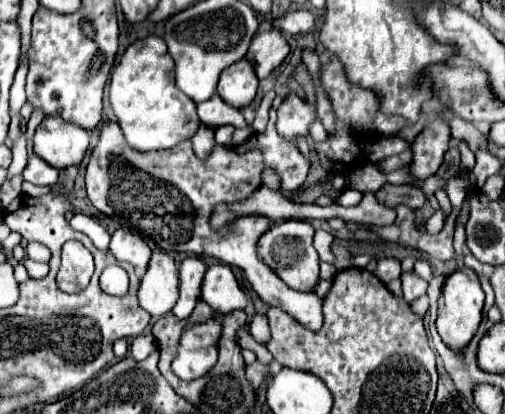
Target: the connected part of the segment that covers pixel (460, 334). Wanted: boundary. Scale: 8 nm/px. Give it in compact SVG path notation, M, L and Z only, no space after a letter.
M469 267L457 269L455 273L451 273L445 279L445 285L443 285L443 291L441 291L441 297L439 297L437 331L439 331L441 339L451 349L455 349L455 351L463 349L471 341L471 337L475 335L475 331L477 331L479 323L481 323L483 299L485 299L485 293L483 293L479 277L477 277L477 273L473 269L469 269Z

